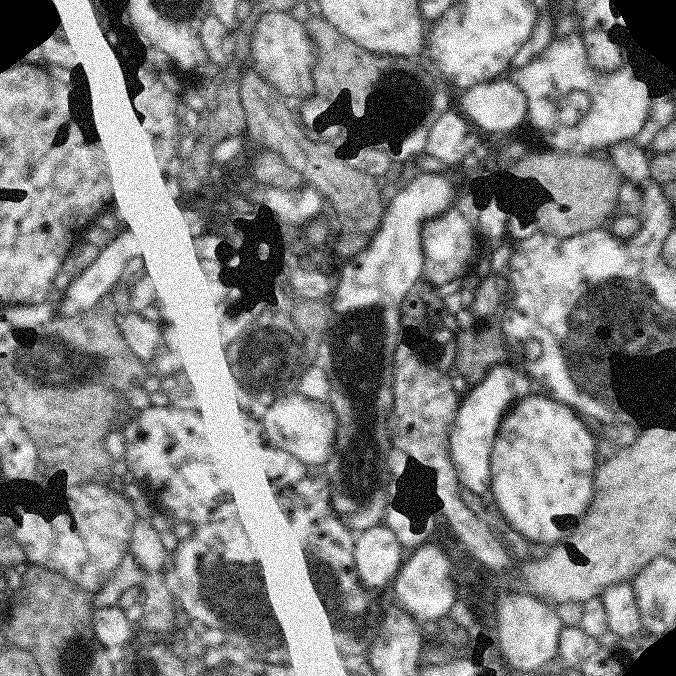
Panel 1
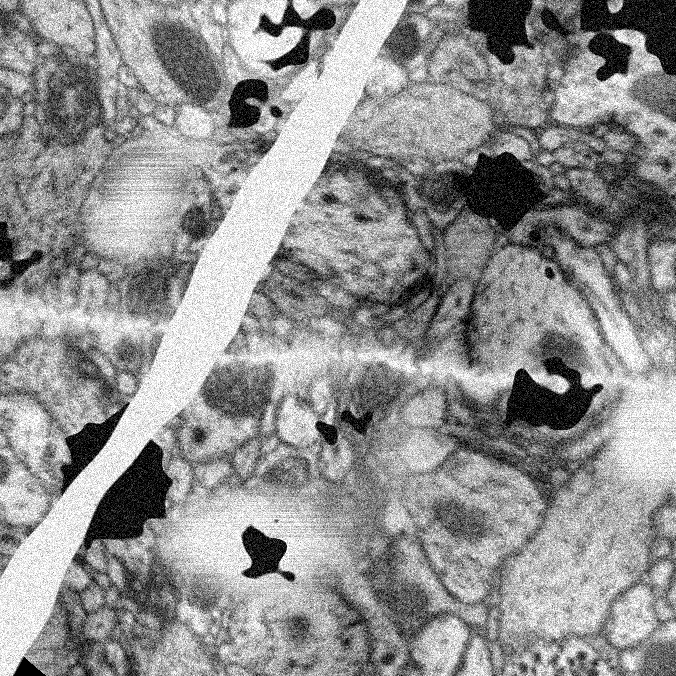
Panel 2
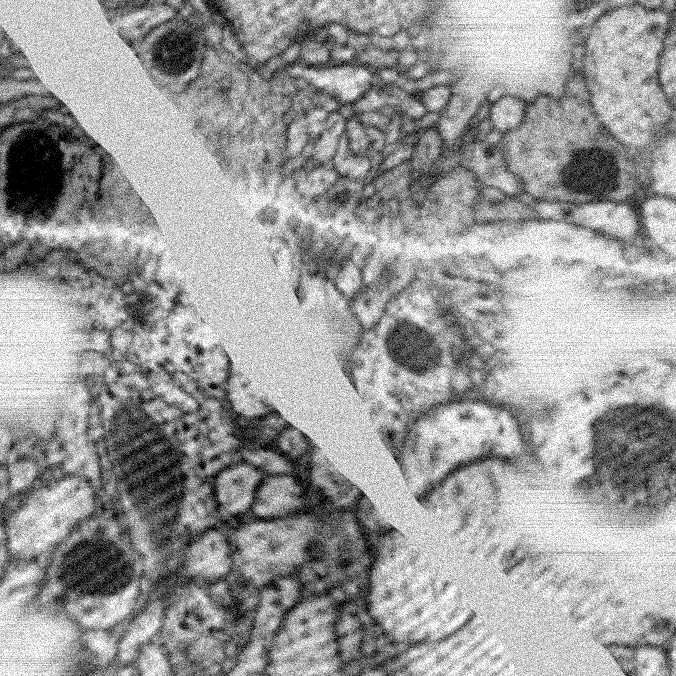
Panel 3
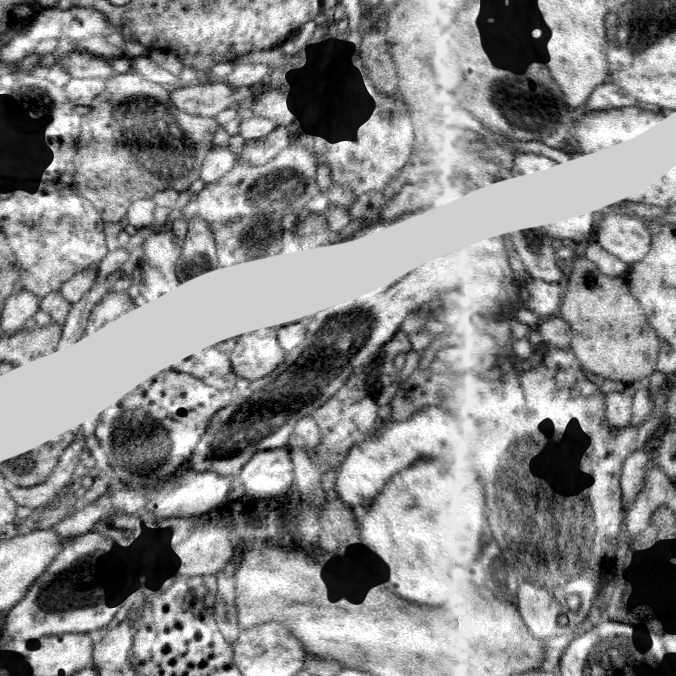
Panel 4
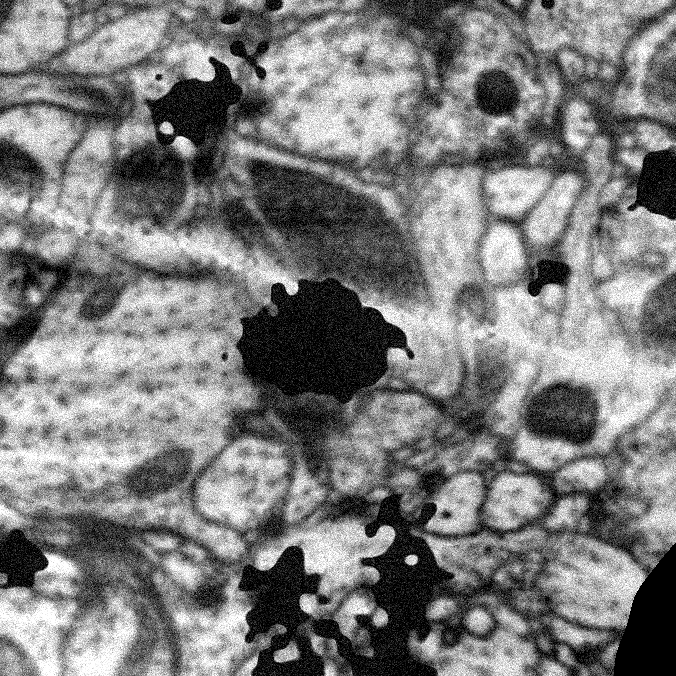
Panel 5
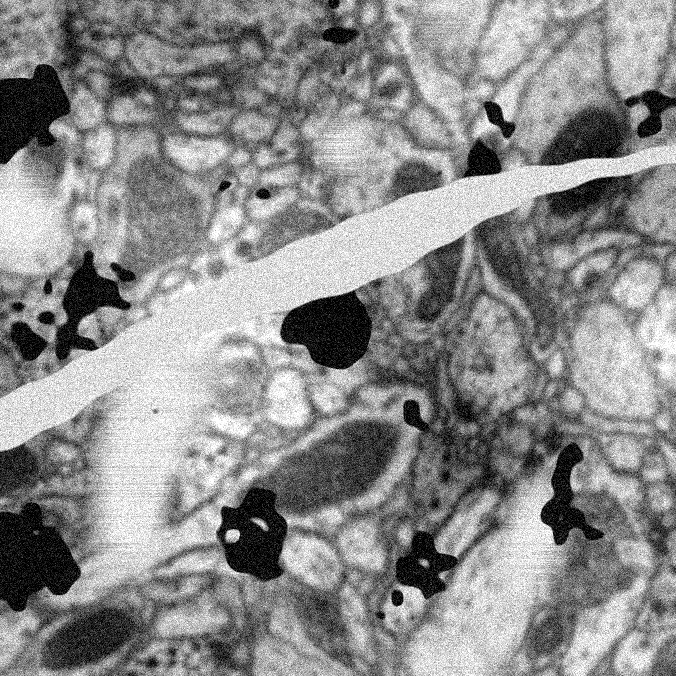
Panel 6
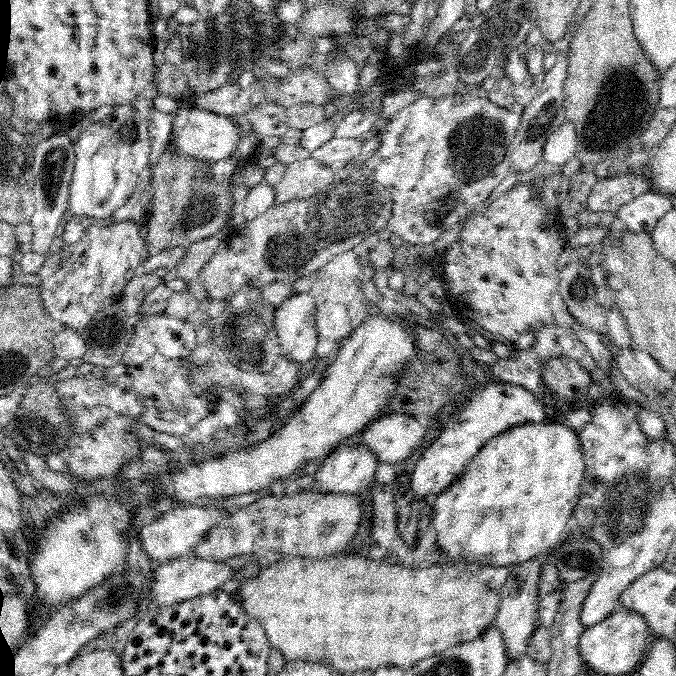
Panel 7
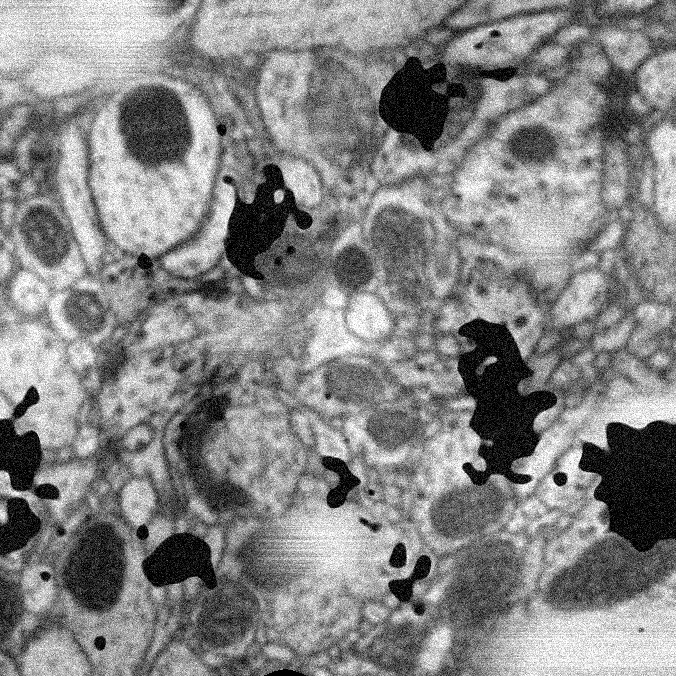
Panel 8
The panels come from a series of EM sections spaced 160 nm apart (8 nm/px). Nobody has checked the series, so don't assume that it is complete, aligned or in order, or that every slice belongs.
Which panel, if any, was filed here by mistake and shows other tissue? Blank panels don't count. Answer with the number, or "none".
5

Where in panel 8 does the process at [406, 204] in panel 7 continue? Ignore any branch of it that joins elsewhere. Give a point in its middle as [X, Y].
[232, 443]

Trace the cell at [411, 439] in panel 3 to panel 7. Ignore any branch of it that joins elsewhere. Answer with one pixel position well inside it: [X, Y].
[496, 408]

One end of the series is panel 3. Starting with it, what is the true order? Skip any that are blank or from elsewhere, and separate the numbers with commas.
3, 1, 4, 6, 7, 2, 8

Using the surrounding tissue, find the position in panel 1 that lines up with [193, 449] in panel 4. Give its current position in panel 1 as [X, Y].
[331, 547]

